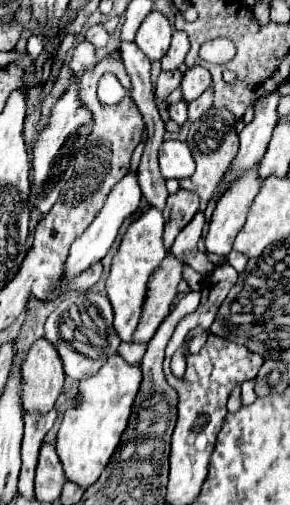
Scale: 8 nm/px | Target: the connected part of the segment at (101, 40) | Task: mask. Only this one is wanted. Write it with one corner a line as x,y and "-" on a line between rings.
98,23
98,25
92,25
88,31
86,31
86,39
88,41
92,41
98,49
102,49
102,47
106,47
106,43
108,43
108,31
104,29
104,25
102,23

